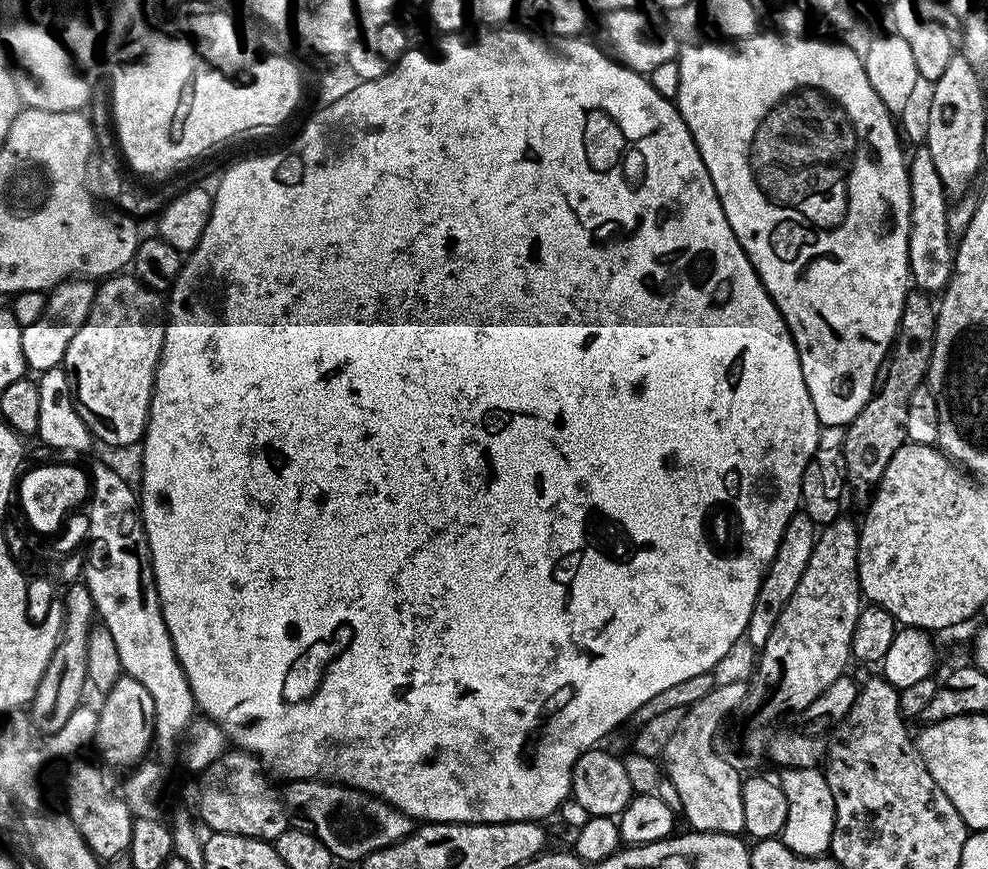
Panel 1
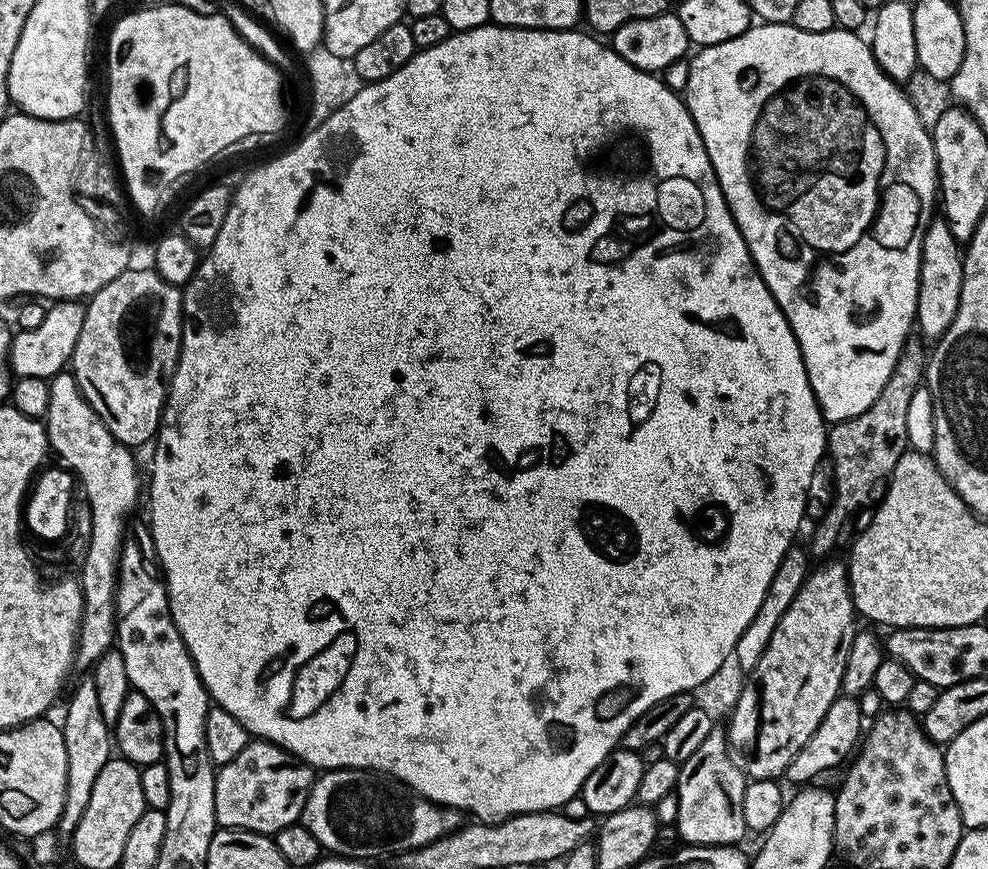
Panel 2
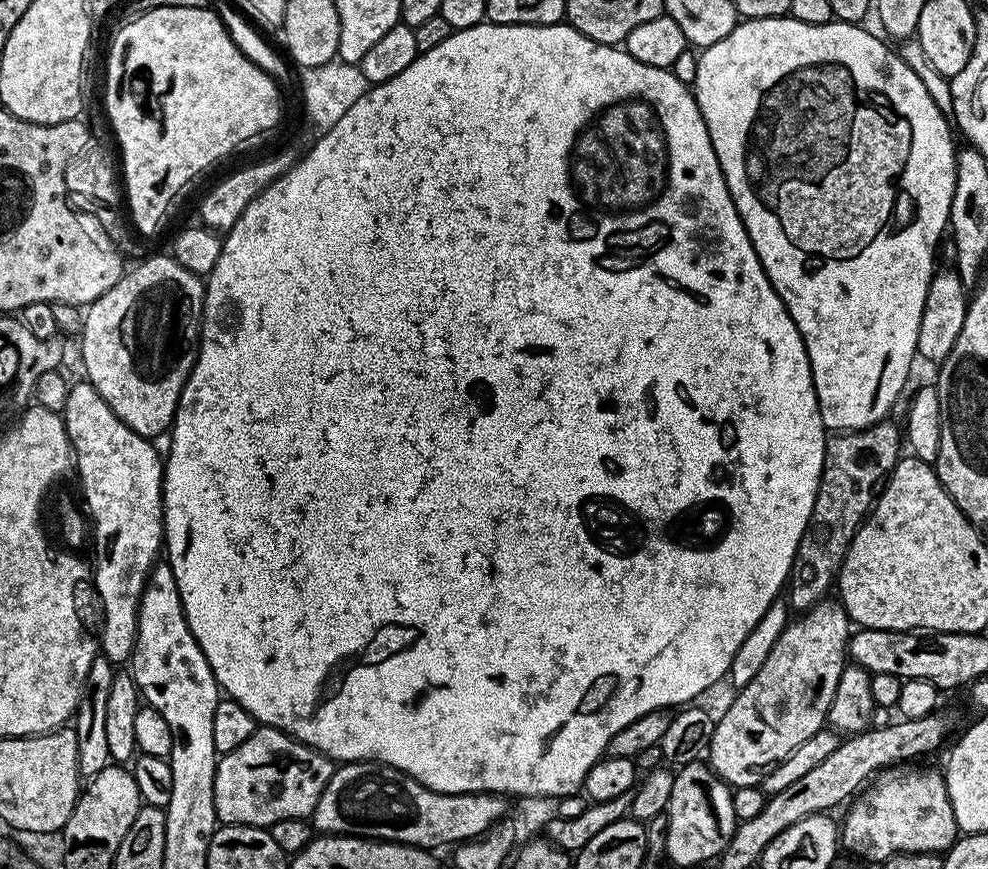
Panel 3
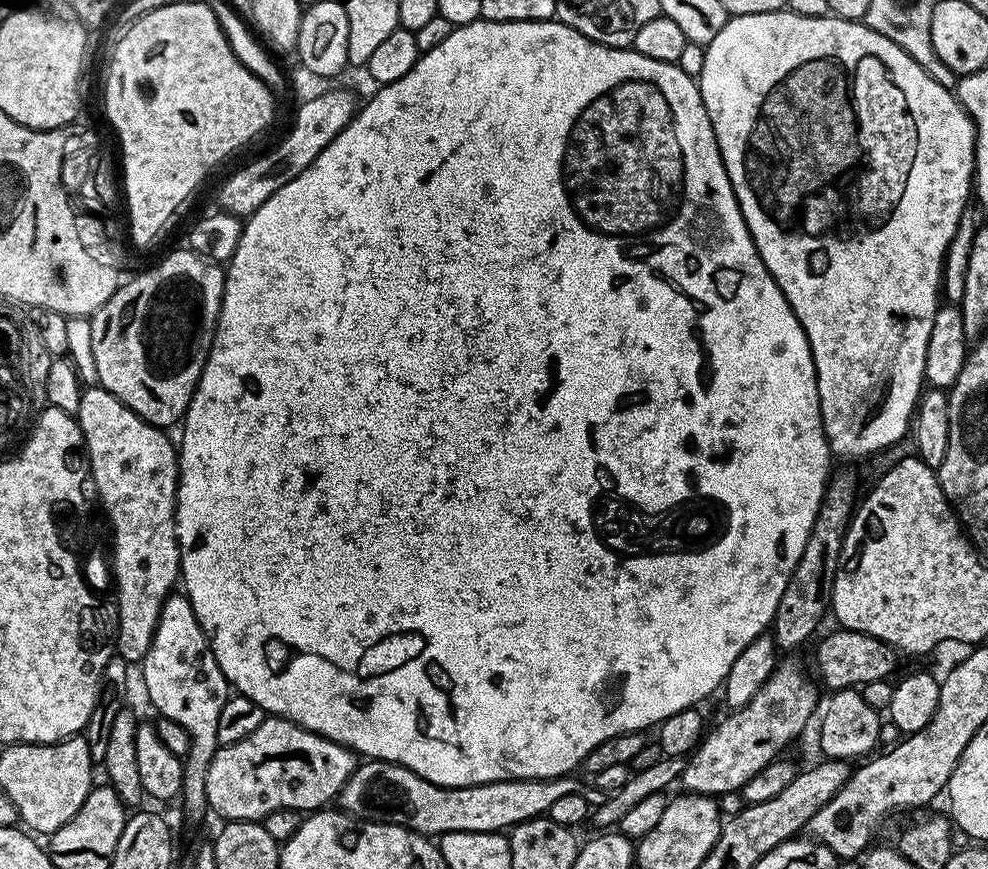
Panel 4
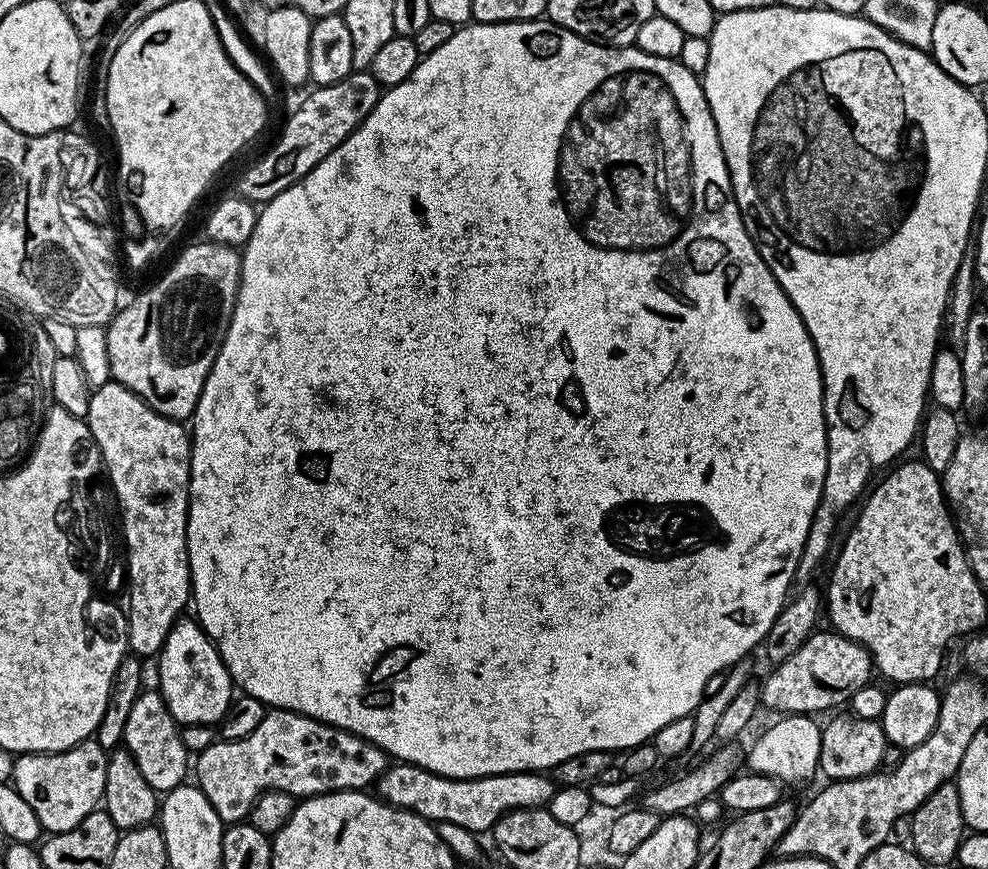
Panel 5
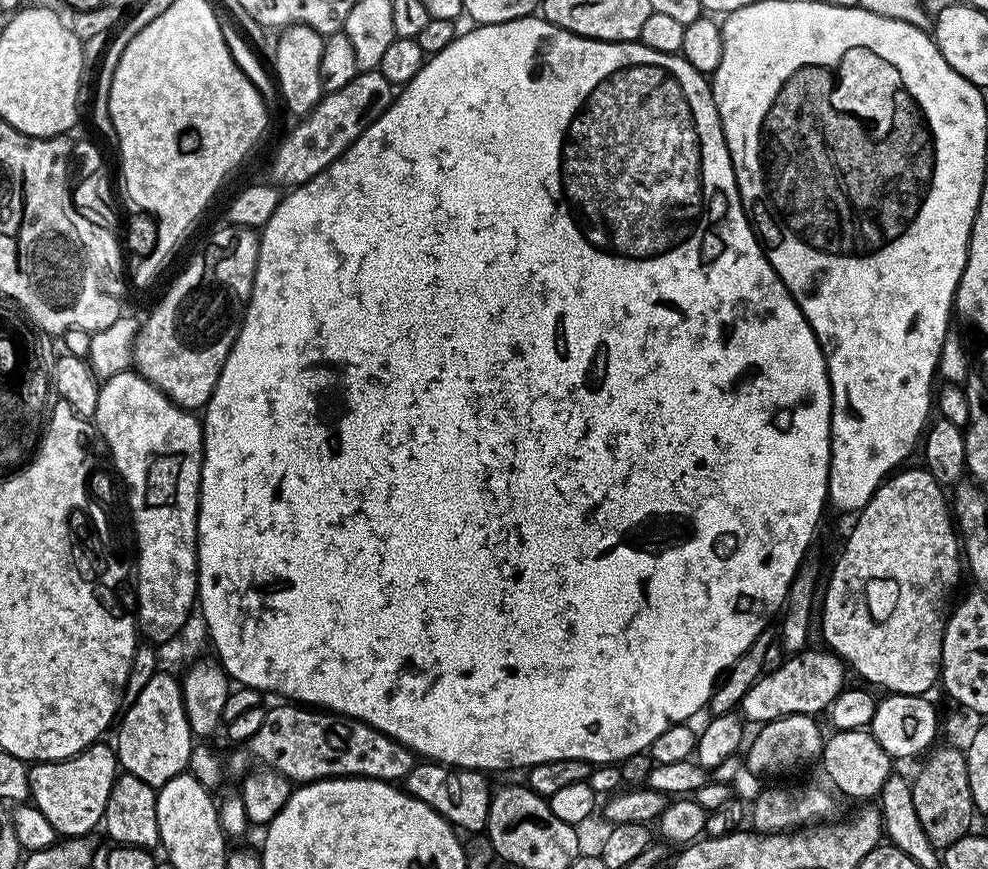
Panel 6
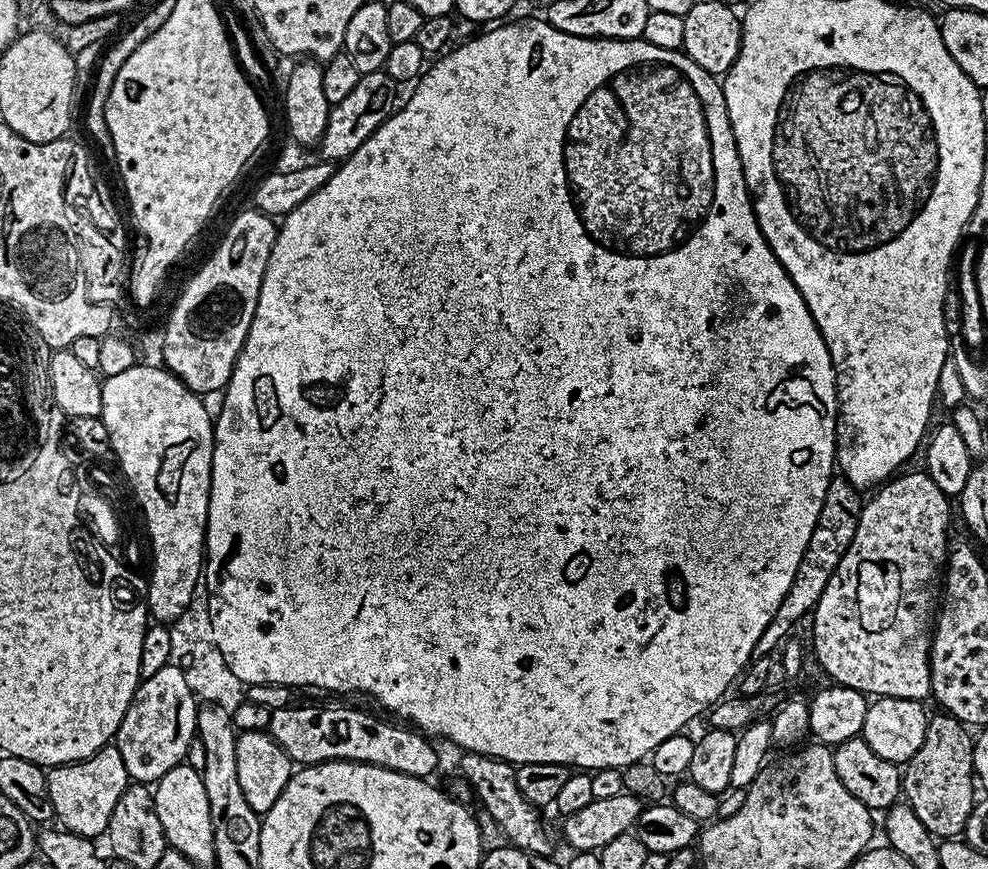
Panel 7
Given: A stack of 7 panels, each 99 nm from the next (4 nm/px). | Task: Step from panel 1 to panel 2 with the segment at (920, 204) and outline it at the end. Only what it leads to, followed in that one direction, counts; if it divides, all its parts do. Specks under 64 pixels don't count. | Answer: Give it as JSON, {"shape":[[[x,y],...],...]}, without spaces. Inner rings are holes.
{"shape":[[[933,218],[922,242],[920,277],[918,278],[918,302],[916,303],[915,327],[925,341],[935,342],[950,330],[950,322],[958,314],[958,298],[962,298],[962,274],[964,254],[961,241],[950,234],[950,226],[942,218]]]}

